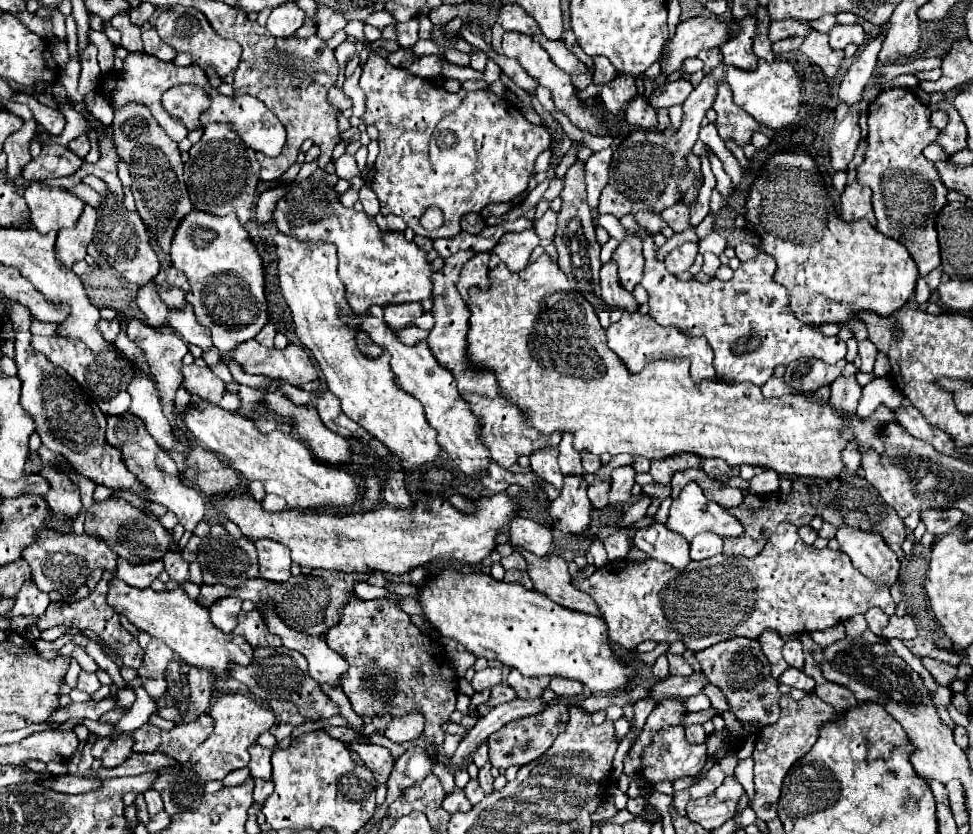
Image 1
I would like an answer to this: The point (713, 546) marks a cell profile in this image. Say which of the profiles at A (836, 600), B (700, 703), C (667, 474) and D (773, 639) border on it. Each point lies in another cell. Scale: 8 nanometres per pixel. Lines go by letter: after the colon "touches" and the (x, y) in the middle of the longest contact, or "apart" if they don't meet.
A: touches (707, 558)
B: apart
C: apart
D: apart

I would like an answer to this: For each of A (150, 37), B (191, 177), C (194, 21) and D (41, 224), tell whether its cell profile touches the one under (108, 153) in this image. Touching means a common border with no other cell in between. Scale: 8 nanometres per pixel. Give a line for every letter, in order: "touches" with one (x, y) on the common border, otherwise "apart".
A: apart
B: apart
C: apart
D: touches (53, 186)

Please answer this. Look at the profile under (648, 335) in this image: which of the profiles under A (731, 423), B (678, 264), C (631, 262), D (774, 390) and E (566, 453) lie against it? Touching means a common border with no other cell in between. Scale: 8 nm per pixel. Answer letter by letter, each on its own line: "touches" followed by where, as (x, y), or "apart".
A: touches (652, 361)
B: apart
C: apart
D: apart
E: apart

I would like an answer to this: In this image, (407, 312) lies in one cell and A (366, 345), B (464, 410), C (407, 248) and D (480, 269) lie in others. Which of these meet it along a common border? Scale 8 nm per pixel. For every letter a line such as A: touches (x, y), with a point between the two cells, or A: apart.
A: apart
B: touches (389, 326)
C: touches (402, 303)
D: apart

